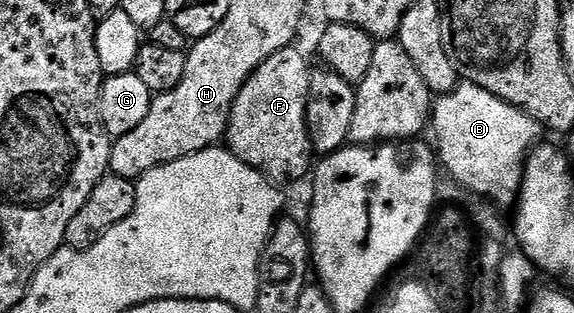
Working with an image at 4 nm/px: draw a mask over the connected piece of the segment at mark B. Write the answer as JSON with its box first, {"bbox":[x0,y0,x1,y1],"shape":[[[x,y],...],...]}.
{"bbox":[430,81,541,207],"shape":[[[460,81],[453,92],[434,99],[430,125],[433,130],[435,126],[433,146],[438,161],[457,185],[496,202],[491,203],[496,207],[516,205],[527,156],[540,141],[541,127],[537,120],[493,96],[493,92],[485,92],[485,88],[472,82]]]}

